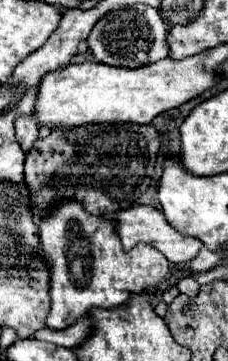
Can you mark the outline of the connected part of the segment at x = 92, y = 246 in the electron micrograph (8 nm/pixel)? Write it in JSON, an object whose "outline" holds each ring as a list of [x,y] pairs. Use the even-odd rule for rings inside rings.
{"outline":[[[59,200],[39,218],[41,248],[49,266],[51,312],[47,326],[67,328],[83,318],[93,306],[115,308],[127,302],[131,292],[153,290],[169,276],[169,260],[149,244],[137,244],[125,252],[117,234],[117,222],[105,216],[93,216],[77,200]]]}

